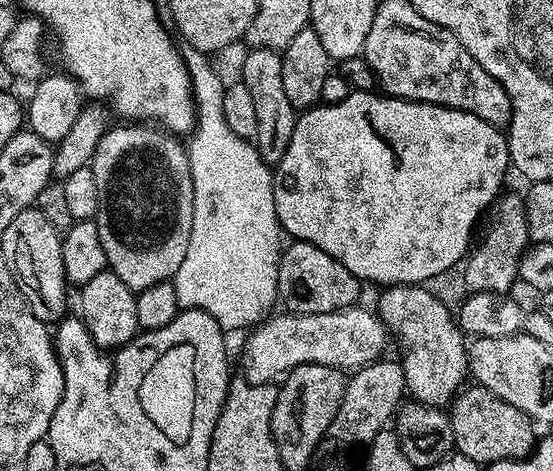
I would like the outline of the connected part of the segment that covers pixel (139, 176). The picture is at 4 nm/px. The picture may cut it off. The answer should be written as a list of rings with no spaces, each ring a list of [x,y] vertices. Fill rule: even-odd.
[[[125,122],[122,128],[110,127],[105,137],[99,142],[99,146],[93,155],[91,165],[95,174],[95,186],[99,186],[99,206],[95,223],[99,230],[99,242],[103,242],[103,254],[108,271],[113,272],[123,286],[127,286],[133,293],[147,290],[156,284],[172,281],[176,276],[179,266],[183,266],[183,258],[187,255],[187,242],[191,242],[191,218],[193,217],[193,179],[191,178],[191,166],[189,165],[189,154],[184,143],[174,133],[165,131],[160,126],[154,126],[149,122]]]

